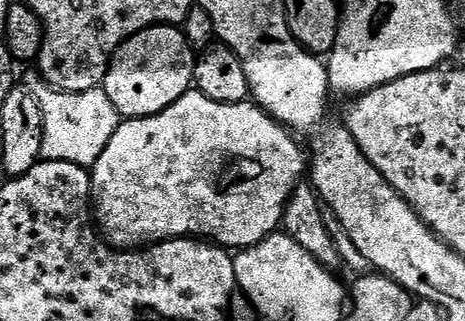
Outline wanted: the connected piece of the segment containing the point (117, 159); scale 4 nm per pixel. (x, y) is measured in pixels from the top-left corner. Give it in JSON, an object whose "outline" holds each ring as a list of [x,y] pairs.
{"outline":[[[192,88],[176,104],[164,108],[164,112],[153,114],[147,118],[127,118],[119,121],[112,140],[108,140],[108,148],[100,152],[100,160],[90,170],[90,189],[92,191],[92,214],[104,235],[105,241],[111,246],[127,252],[139,248],[149,248],[156,240],[201,236],[213,240],[223,248],[245,248],[263,242],[267,236],[275,233],[282,226],[282,217],[286,212],[292,192],[303,181],[308,170],[308,154],[302,151],[302,146],[290,130],[282,126],[275,118],[270,117],[261,106],[247,100],[236,104],[220,104],[216,100],[208,100],[197,88]]]}

